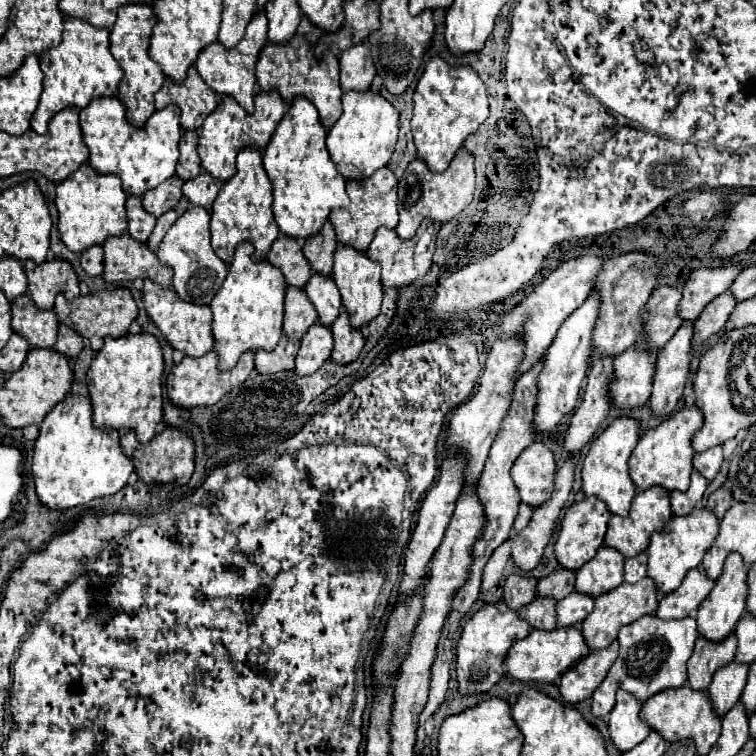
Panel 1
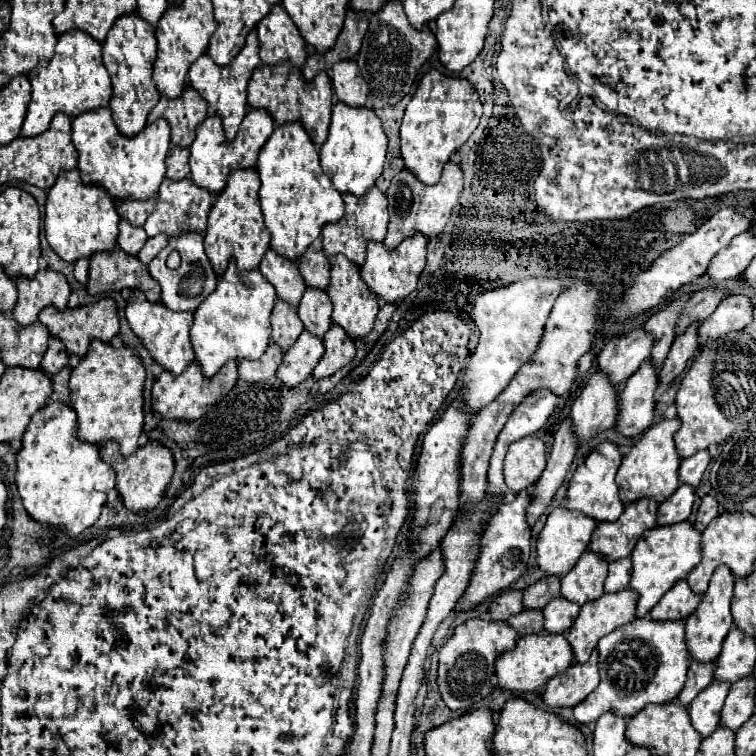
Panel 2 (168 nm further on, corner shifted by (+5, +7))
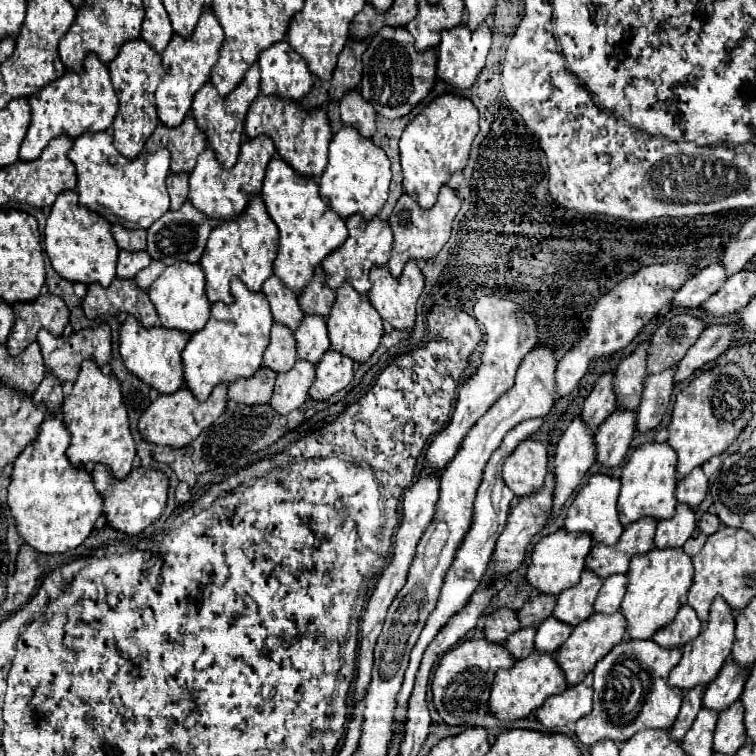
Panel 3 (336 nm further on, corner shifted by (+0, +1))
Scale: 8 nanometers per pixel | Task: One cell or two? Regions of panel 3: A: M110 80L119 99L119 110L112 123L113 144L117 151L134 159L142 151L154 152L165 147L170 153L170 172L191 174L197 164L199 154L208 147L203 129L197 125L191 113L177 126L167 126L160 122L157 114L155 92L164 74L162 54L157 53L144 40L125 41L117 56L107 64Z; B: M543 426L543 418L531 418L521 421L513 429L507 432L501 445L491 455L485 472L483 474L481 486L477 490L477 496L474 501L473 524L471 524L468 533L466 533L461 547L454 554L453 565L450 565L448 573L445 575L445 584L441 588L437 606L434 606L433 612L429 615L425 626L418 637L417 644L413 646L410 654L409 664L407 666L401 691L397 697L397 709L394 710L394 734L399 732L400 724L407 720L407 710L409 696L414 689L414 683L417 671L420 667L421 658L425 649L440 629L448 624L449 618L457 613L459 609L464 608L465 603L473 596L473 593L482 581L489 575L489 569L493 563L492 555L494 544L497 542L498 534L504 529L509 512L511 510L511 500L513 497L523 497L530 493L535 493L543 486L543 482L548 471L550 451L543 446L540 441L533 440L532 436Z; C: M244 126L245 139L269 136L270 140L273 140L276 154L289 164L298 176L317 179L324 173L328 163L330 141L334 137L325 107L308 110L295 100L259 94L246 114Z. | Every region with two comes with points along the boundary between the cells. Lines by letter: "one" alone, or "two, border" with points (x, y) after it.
A: two, border (159, 121), (146, 139), (143, 145), (144, 149)
B: two, border (531, 438), (525, 438), (502, 464), (502, 479), (516, 495)
C: one

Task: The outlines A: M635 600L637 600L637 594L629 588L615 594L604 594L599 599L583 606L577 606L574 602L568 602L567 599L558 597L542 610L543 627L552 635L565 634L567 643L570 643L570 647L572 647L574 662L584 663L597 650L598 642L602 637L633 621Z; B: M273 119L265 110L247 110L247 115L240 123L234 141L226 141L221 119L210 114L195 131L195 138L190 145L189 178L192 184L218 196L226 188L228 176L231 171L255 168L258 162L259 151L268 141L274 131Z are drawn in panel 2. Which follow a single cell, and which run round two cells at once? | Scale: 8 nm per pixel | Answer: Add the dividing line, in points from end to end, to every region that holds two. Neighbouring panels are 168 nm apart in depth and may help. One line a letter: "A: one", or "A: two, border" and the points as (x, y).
A: two, border (581, 606), (574, 620), (565, 634)
B: one

